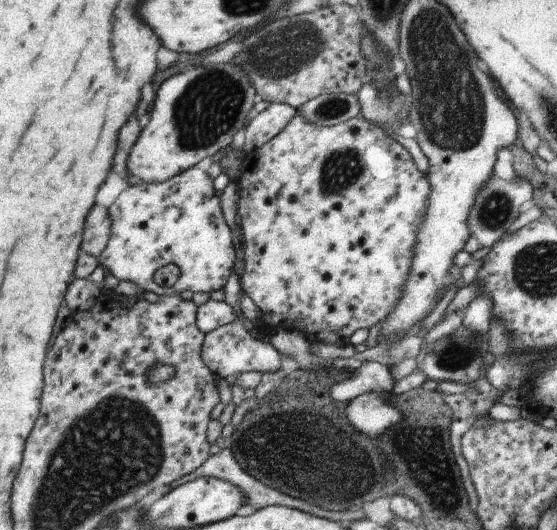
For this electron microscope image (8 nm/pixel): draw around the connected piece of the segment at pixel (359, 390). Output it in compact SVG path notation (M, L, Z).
M364 364L352 378L349 378L350 371L345 371L345 374L348 382L340 382L332 390L336 400L356 400L370 392L392 391L396 383L390 367L384 364Z

